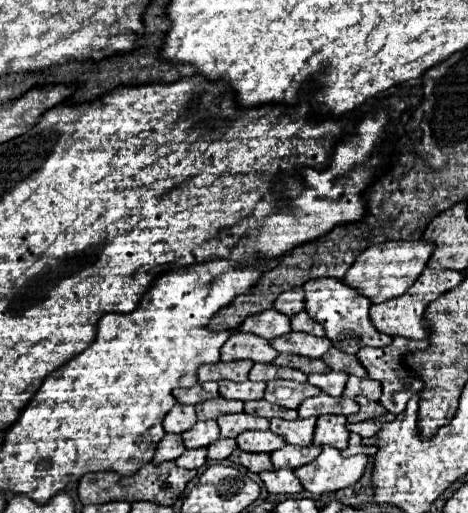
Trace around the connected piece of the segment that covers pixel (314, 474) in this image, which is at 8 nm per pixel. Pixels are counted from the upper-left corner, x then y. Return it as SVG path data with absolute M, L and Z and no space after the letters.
M322 446L320 456L296 468L294 474L300 478L304 490L312 494L326 494L354 486L362 478L366 464L368 464L366 454L344 458L340 450L332 446Z

